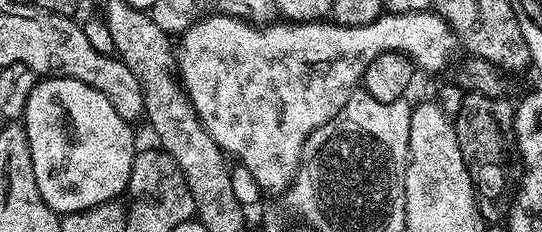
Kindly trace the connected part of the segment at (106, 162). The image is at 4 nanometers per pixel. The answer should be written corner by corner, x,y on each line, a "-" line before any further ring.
67,76
39,79
26,99
24,127
36,186
54,212
83,212
127,191
136,155
133,127
92,86

